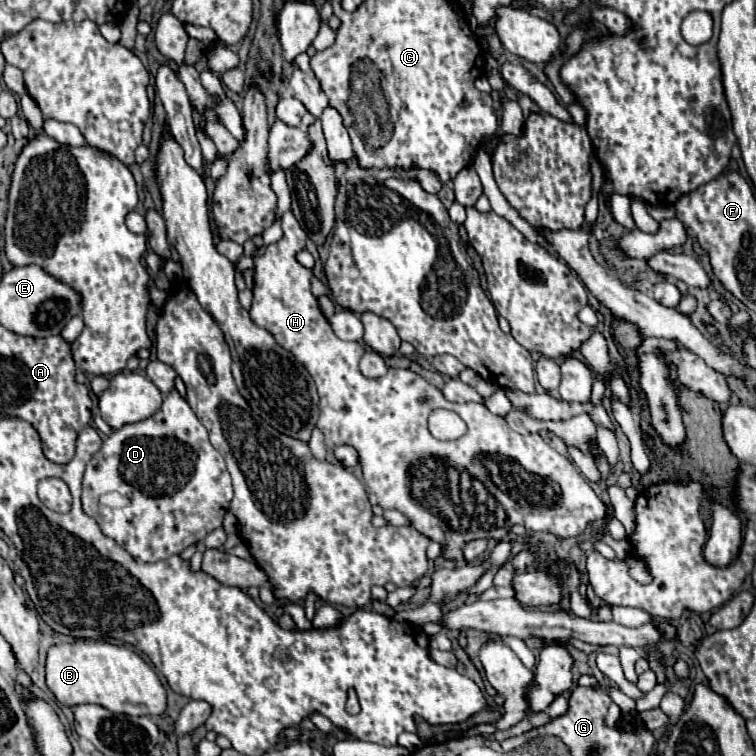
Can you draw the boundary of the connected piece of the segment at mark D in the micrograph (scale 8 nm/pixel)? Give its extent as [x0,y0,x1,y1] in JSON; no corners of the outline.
[82,389,232,561]

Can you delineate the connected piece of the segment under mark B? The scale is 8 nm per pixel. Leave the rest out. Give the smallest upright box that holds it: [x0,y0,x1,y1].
[46,639,166,715]

